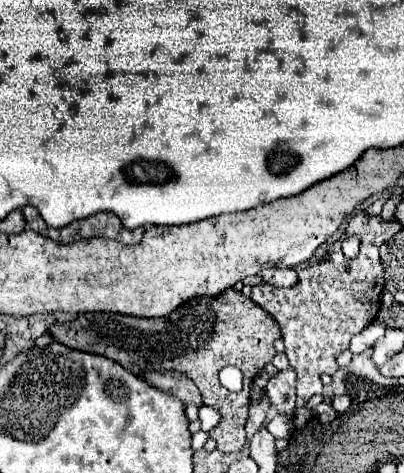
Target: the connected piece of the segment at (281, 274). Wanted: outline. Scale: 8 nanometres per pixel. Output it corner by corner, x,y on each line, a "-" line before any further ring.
276,267
264,269
264,271
260,273
260,277
262,277
268,285
274,285
274,287
292,287
292,285
296,285
296,281
298,281
296,269
288,269
288,267
282,267
282,269
276,269

